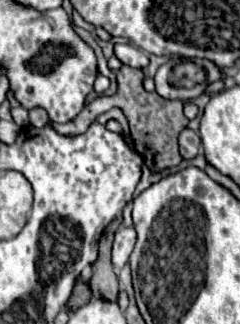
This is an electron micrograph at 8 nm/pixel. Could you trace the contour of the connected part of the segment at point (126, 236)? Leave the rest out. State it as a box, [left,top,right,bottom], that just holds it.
[112,227,136,267]

